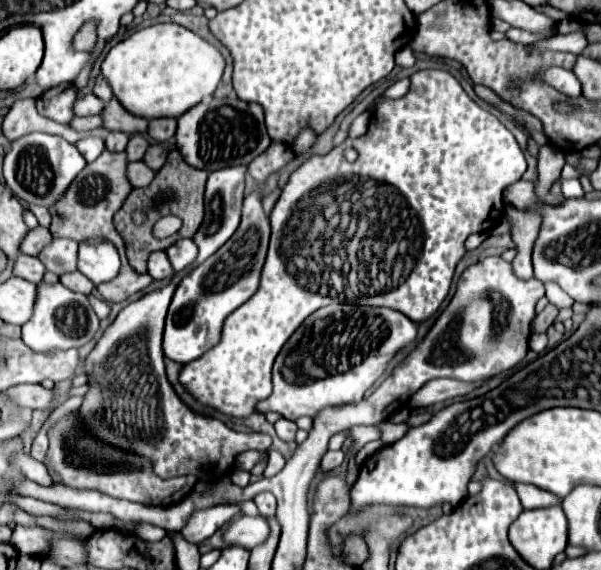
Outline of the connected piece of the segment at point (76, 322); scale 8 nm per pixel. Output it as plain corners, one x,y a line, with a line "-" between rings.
40,282
38,290
40,290
38,306
34,310
34,316
22,326
22,342
34,352
76,348
82,362
74,375
75,377
84,372
83,362
97,342
96,336
100,327
100,319
92,310
88,296
84,296
84,294
70,292
62,284
48,286
46,282

